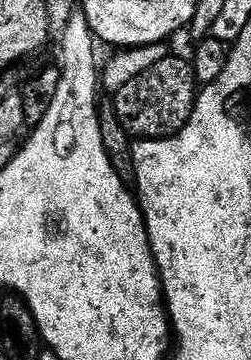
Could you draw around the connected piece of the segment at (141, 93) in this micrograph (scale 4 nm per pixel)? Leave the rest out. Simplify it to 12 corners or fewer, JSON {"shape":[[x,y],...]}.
{"shape":[[169,57],[114,93],[135,140],[186,127],[199,90],[191,60]]}

